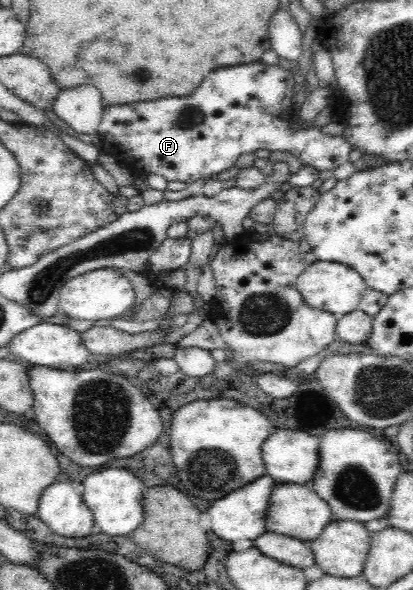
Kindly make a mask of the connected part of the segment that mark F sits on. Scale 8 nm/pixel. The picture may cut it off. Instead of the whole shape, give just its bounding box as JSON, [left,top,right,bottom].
[98,60,351,184]

